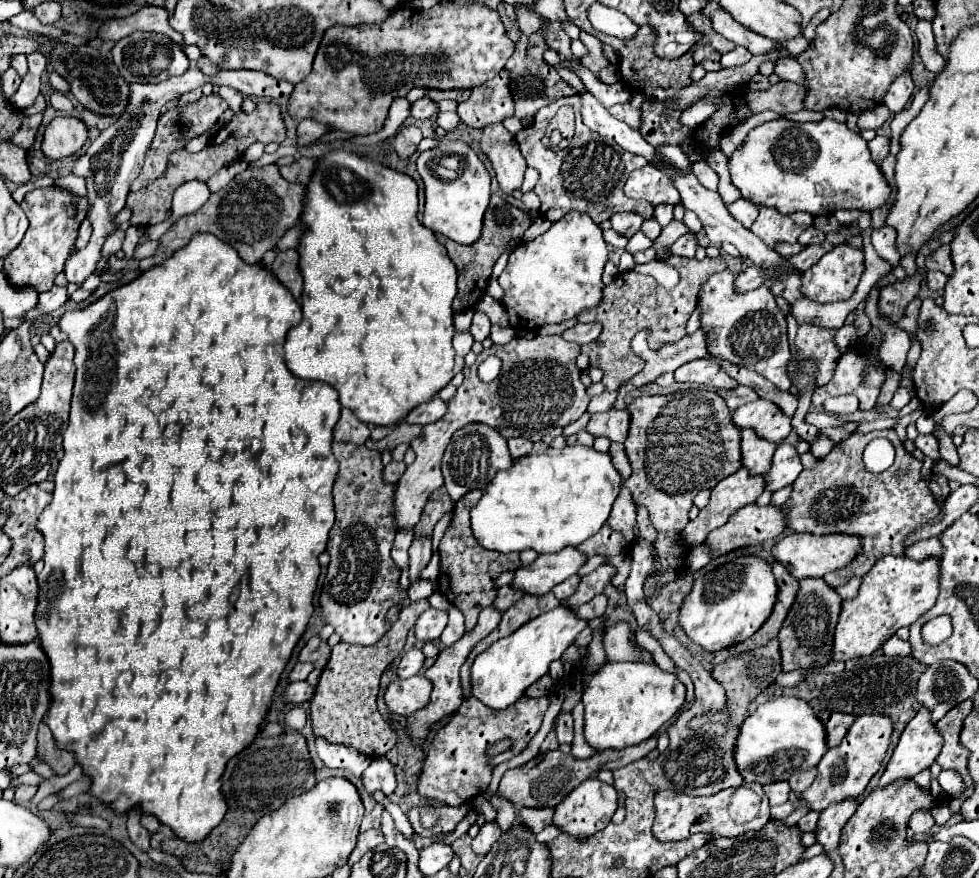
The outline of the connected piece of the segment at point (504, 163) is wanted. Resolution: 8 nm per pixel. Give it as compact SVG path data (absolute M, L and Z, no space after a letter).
M495 123L483 129L479 147L485 153L485 157L491 161L499 187L505 193L519 189L523 183L523 173L527 169L527 163L517 147L515 137L501 123Z

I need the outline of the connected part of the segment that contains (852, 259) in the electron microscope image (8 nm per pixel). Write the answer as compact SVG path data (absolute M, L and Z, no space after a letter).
M847 243L837 245L833 251L825 253L809 271L801 273L801 293L817 303L833 303L833 301L843 301L849 299L863 273L863 253L859 249L853 249Z

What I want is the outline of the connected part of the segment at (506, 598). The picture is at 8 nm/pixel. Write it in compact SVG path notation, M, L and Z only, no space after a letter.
M505 585L505 587L501 587L499 589L499 593L497 593L497 599L493 601L493 607L497 607L499 611L507 611L515 601L519 601L523 595L521 595L521 591L517 593L517 591L513 591L509 585Z

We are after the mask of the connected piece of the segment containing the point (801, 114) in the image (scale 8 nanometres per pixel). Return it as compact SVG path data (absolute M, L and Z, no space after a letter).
M797 111L797 113L785 113L781 115L785 119L791 119L791 121L797 121L797 123L805 123L805 121L821 121L823 119L823 113L815 113L815 111Z

